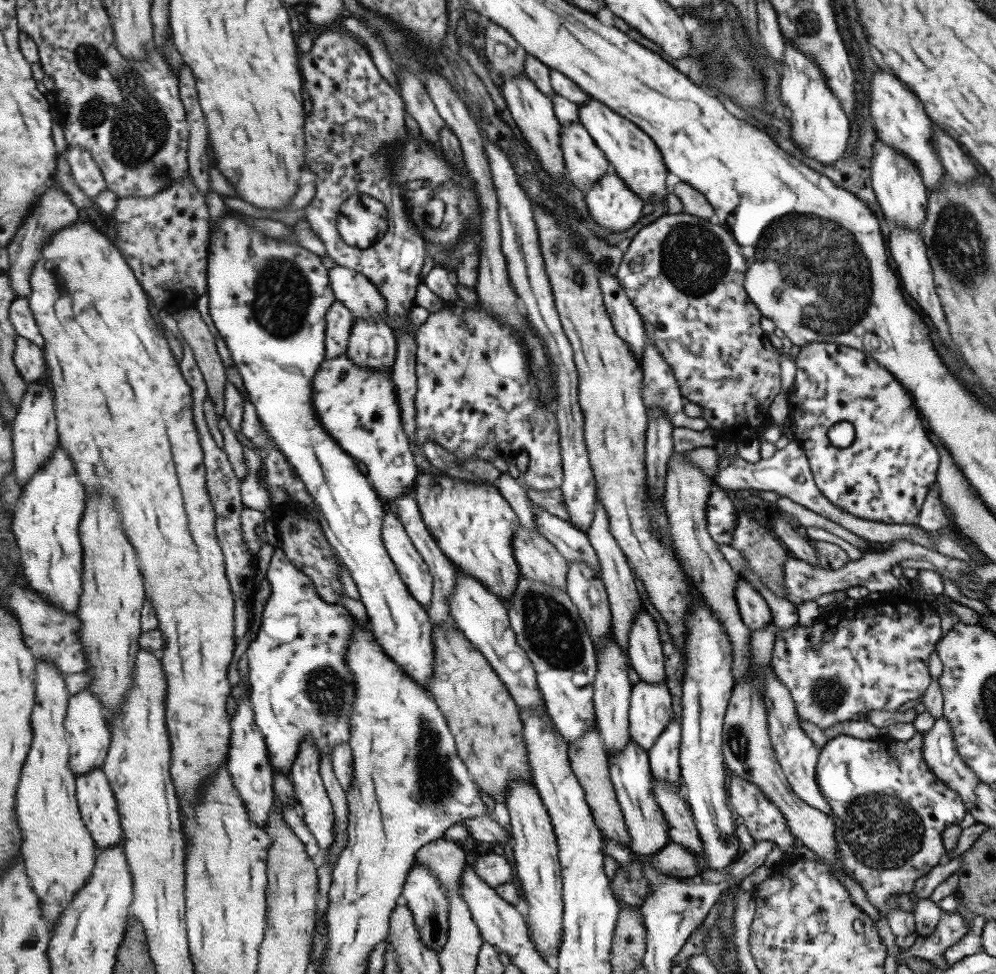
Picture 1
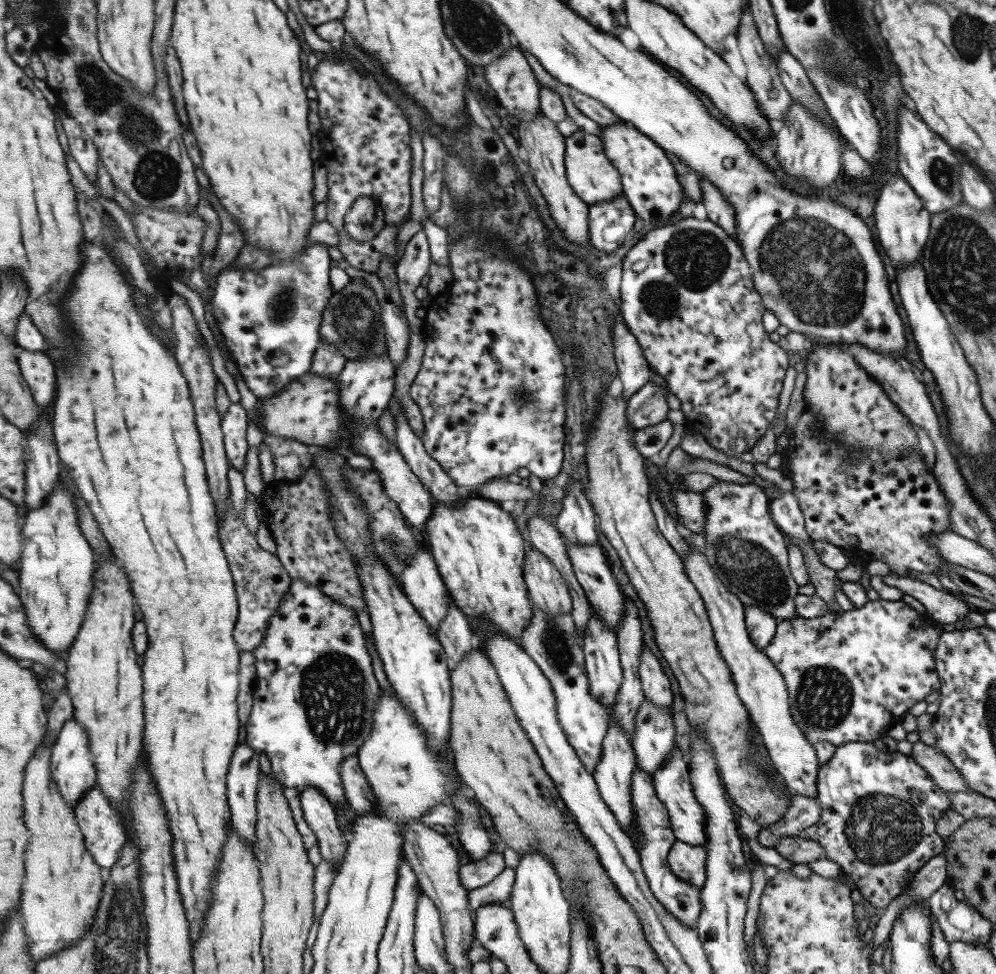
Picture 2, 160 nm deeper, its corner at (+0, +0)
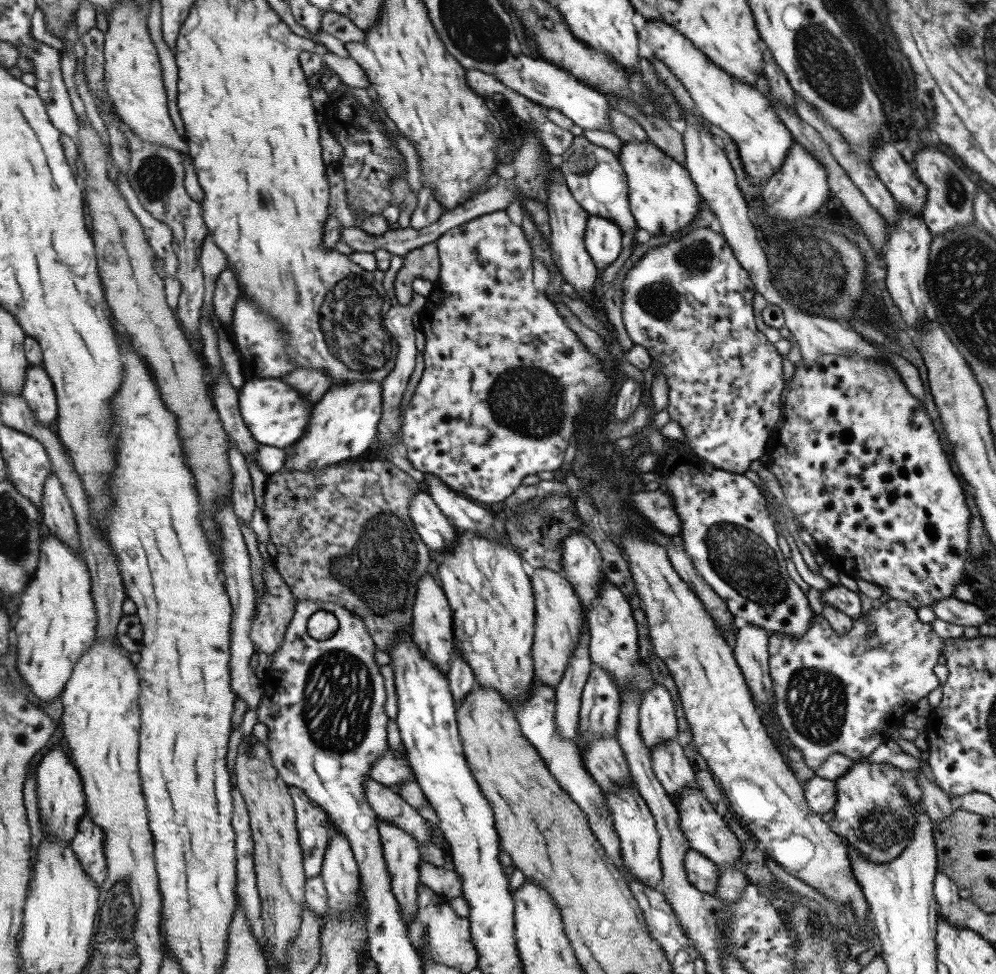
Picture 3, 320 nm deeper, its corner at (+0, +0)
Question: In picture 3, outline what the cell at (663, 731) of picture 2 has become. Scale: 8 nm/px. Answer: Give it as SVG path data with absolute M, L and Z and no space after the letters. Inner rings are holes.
M675 739L656 744L649 754L653 774L672 802L684 788L697 787L692 766Z

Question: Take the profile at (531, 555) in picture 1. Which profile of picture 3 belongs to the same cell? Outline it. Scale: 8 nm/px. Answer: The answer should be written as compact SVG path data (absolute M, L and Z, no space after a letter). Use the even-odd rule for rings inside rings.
M537 568L528 578L532 586L534 602L534 633L532 636L531 661L534 678L545 686L557 686L561 681L572 652L578 645L584 630L584 613L572 590L572 586L561 574L549 569Z

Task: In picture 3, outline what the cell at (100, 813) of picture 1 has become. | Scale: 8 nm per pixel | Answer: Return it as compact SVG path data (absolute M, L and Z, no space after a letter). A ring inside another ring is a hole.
M87 815L80 822L80 831L72 840L72 849L77 853L85 872L98 886L108 879L108 860L105 856L105 833Z

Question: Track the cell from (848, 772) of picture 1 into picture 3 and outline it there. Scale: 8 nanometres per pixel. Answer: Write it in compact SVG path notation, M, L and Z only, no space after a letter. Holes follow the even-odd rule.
M862 755L862 758L851 758L852 765L848 771L833 780L836 782L834 788L836 801L831 810L835 817L828 823L828 827L867 860L875 864L883 864L897 858L905 845L909 844L912 831L910 828L915 822L910 804L915 803L919 808L921 791L917 786L914 770L901 771L887 762L869 763L865 761L866 757L867 755Z

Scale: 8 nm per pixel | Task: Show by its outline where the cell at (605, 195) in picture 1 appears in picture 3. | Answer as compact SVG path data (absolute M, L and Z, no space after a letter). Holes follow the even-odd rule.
M588 215L583 246L598 268L609 266L621 252L624 242L620 228L608 218Z

